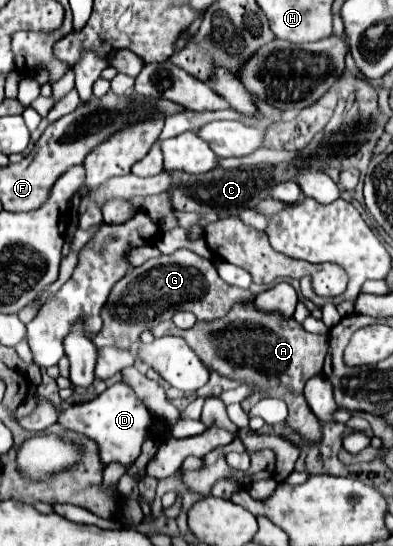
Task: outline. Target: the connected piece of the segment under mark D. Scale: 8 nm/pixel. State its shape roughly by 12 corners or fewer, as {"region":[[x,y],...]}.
{"region":[[127,384],[59,414],[59,424],[93,438],[103,464],[129,466],[147,434],[163,440]]}

